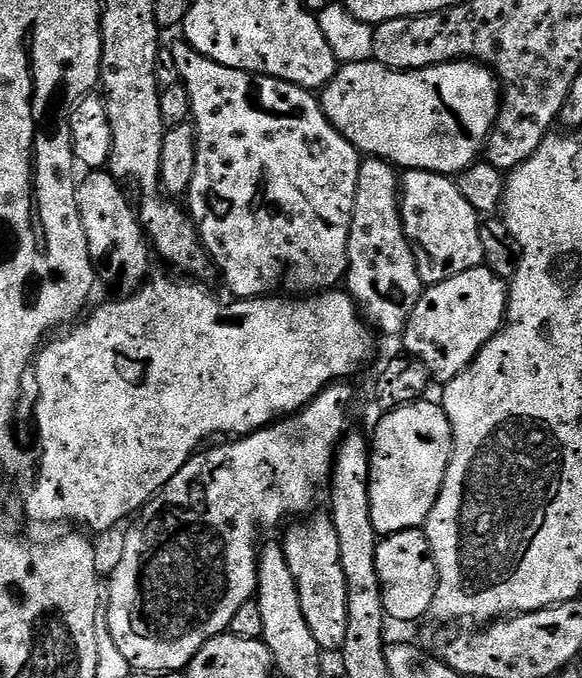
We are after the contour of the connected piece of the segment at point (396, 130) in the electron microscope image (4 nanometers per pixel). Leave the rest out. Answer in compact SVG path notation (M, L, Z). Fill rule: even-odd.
M373 59L360 61L357 64L344 64L337 71L333 80L328 83L319 93L320 107L324 109L326 118L339 132L351 142L356 151L367 154L377 160L387 160L389 164L396 165L400 170L415 170L418 172L436 172L439 176L455 178L464 172L470 165L475 164L478 157L483 153L485 144L488 143L488 135L492 133L492 127L496 121L496 115L500 112L502 99L502 85L496 79L495 72L487 66L481 66L474 60L452 60L448 64L435 64L429 68L410 68L397 70L387 68L376 63Z

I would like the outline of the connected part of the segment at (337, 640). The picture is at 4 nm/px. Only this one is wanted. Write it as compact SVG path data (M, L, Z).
M327 511L316 512L297 519L296 524L287 525L288 533L282 539L284 557L290 566L290 574L294 574L294 582L298 586L298 602L302 602L302 614L306 617L306 626L310 626L310 634L314 634L314 642L318 642L321 650L328 648L343 649L346 642L346 574L342 574L342 562L338 554L338 530L334 530L331 515Z

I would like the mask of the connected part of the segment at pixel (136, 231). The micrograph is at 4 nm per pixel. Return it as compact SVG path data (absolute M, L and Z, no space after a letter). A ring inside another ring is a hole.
M92 170L85 180L76 186L78 214L82 218L82 230L86 230L86 242L90 250L92 267L97 277L116 288L135 290L145 283L148 272L150 245L140 227L140 217L134 204L128 201L121 181L107 170ZM148 272L148 273L147 273ZM145 275L145 276L144 276Z

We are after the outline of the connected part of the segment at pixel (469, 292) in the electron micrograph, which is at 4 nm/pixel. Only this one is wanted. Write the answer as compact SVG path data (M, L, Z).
M483 266L466 270L446 282L425 287L402 333L403 351L426 366L433 381L453 380L504 327L509 285Z

